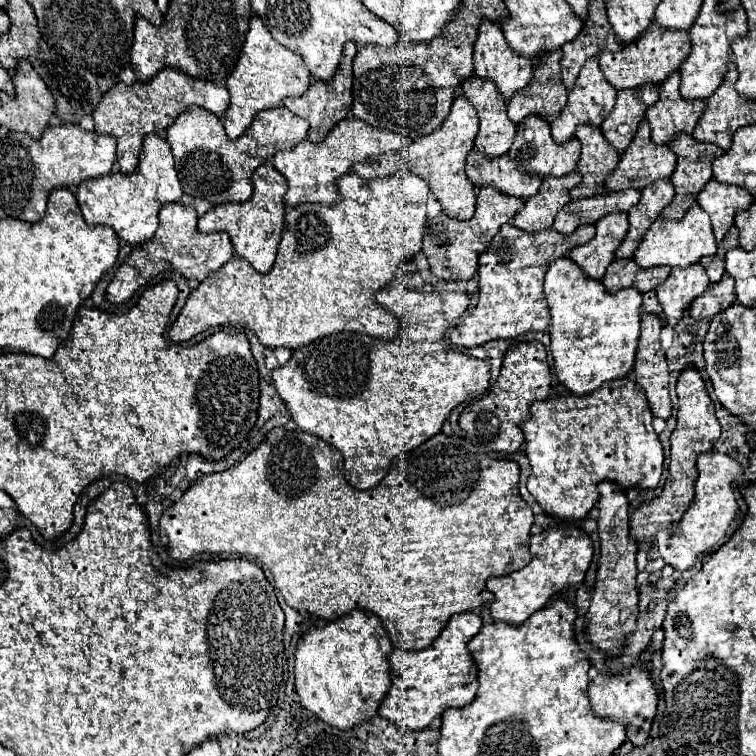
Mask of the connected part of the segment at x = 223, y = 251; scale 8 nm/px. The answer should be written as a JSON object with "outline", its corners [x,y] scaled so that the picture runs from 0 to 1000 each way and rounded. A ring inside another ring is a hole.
{"outline":[[[238,267],[220,270],[220,275],[212,278],[209,288],[212,288],[212,296],[209,296],[206,312],[201,312],[193,323],[185,323],[183,328],[177,328],[156,354],[148,373],[143,376],[140,394],[148,402],[169,399],[185,381],[198,376],[209,362],[220,357],[230,357],[246,368],[257,368],[267,373],[278,360],[288,357],[307,341],[310,331],[304,323],[304,312],[299,312],[299,307],[275,307],[275,310],[262,307],[259,304],[262,283],[254,272],[243,272]]]}

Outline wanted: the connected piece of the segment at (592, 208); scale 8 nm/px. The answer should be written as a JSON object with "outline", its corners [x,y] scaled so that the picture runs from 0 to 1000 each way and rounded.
{"outline":[[[831,249],[828,254],[799,254],[791,259],[757,265],[743,278],[738,278],[733,302],[743,310],[757,310],[767,296],[786,296],[804,280],[831,280],[836,272],[844,270],[844,265],[847,254],[839,249]]]}

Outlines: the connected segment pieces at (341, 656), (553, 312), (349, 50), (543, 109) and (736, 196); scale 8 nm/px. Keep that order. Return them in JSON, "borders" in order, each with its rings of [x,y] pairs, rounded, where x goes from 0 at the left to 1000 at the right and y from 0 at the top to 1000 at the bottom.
{"borders":[[[[466,807],[429,828],[410,831],[392,854],[390,913],[405,939],[442,963],[460,966],[500,942],[516,910],[513,868],[519,849],[505,820],[487,807]]],[[[751,339],[733,344],[722,360],[720,389],[728,405],[728,466],[733,471],[733,489],[738,503],[759,521],[778,521],[804,503],[828,497],[841,474],[841,455],[847,444],[847,405],[849,389],[828,381],[825,386],[802,386],[794,370],[778,368]]],[[[458,56],[455,58],[455,74],[452,74],[452,79],[444,90],[444,98],[434,108],[415,106],[410,111],[410,116],[405,119],[405,124],[384,127],[384,130],[373,132],[373,138],[384,148],[389,148],[392,153],[399,153],[402,159],[410,161],[410,172],[407,172],[407,185],[410,188],[426,188],[439,167],[444,167],[452,156],[463,153],[463,143],[466,143],[466,79],[471,74],[471,66],[474,63],[471,63],[468,56]]],[[[725,69],[717,74],[717,85],[706,90],[701,111],[685,119],[672,132],[672,156],[685,164],[701,148],[714,148],[720,159],[730,161],[751,132],[751,122],[741,101],[743,69]]],[[[944,235],[923,257],[923,270],[939,283],[944,312],[950,320],[968,302],[971,283],[992,275],[995,267],[997,262],[987,249],[976,249],[974,243],[955,243]]]]}

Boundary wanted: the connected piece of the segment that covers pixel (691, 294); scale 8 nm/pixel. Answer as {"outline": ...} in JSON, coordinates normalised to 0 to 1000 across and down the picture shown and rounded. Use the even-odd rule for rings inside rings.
{"outline":[[[915,349],[913,354],[892,354],[884,370],[868,381],[870,397],[876,399],[881,415],[881,429],[894,431],[902,421],[902,413],[921,392],[934,386],[937,376],[939,370],[926,349]]]}

